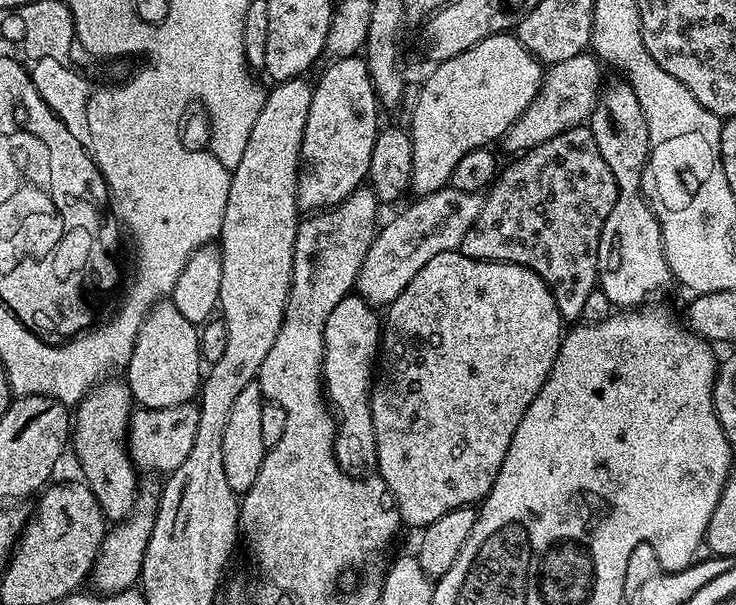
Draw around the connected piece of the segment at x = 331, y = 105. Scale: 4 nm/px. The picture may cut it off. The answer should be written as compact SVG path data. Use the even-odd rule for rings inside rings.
M359 55L342 56L331 61L332 65L325 70L320 76L320 81L315 81L312 102L310 104L310 114L306 118L306 130L302 138L302 146L300 147L300 171L296 177L296 203L301 209L312 208L308 210L327 210L336 207L357 191L367 181L368 171L370 170L370 154L374 150L374 142L376 141L376 133L378 131L378 123L376 124L376 108L378 109L378 101L376 91L372 89L372 79L368 73L367 59L361 58Z

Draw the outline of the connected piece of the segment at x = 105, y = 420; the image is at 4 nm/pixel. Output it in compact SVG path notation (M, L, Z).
M104 378L86 393L74 408L74 431L70 436L71 451L76 451L83 483L98 498L105 521L127 521L138 504L136 475L138 469L126 447L128 426L134 411L132 392L123 379Z

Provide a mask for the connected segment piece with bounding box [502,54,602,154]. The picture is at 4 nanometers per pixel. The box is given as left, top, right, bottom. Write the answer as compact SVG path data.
M581 54L566 58L566 62L551 65L543 73L536 96L526 110L504 131L502 145L511 154L529 152L534 146L554 138L568 128L583 125L591 117L597 103L602 64L595 55Z

